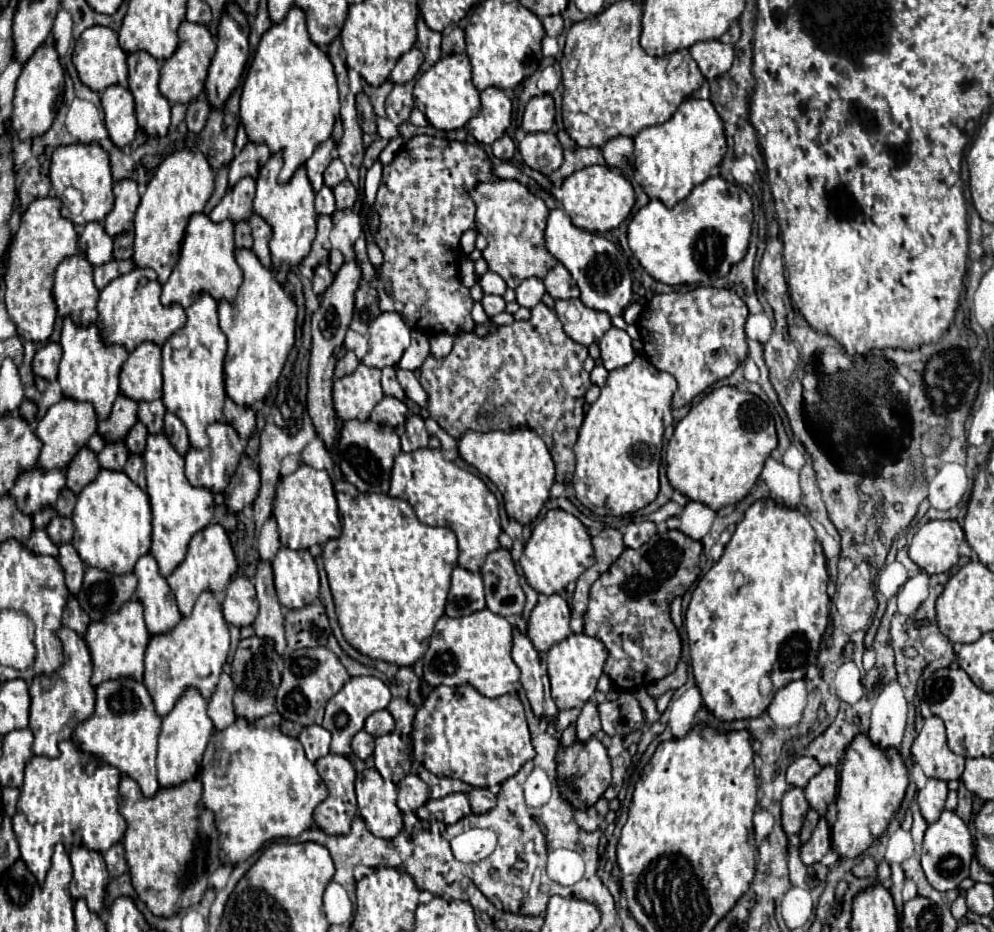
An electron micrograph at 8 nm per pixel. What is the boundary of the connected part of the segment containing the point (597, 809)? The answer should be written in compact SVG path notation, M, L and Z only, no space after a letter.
M598 800L594 806L586 810L574 810L574 818L582 830L594 832L600 828L600 822L604 820L606 812L608 812L608 800Z

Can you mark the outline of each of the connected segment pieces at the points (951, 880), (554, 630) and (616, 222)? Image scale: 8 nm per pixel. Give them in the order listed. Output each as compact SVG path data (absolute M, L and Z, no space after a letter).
M944 810L940 818L934 824L928 824L928 830L924 834L924 844L922 844L922 868L928 878L928 882L940 890L952 890L958 888L958 884L970 876L970 860L972 860L972 836L964 820L952 812Z
M552 594L548 596L544 602L538 602L530 614L530 620L528 620L528 638L530 642L534 644L534 648L538 652L548 652L554 644L562 642L566 636L572 634L570 630L570 608L566 604L566 600L560 596L560 594Z
M588 166L564 180L560 202L574 226L604 234L618 228L628 218L634 206L634 188L622 174L612 172L608 166Z

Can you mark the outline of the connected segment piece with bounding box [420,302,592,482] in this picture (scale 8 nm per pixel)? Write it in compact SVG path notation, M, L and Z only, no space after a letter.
M542 302L532 308L530 320L516 320L510 326L498 328L486 338L476 336L474 332L458 334L454 348L444 358L428 356L420 366L422 376L420 384L428 394L428 412L450 436L462 438L468 430L490 432L502 430L512 432L518 428L534 430L550 448L550 454L556 462L556 480L572 482L574 474L574 452L572 446L578 438L578 428L584 420L584 394L592 386L590 374L582 368L588 358L588 348L570 340L556 312Z

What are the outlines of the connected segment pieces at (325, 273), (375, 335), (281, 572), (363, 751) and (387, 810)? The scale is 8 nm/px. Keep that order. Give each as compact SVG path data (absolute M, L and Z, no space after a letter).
M326 264L318 266L318 268L314 270L314 278L312 278L314 292L320 296L320 294L322 294L322 292L332 284L332 280L334 280L334 274L330 272L330 268L328 268Z
M382 312L368 328L370 352L364 356L366 366L396 366L410 346L410 328L398 312Z
M280 548L272 560L274 584L280 604L302 608L318 596L318 568L308 550Z
M360 730L360 732L352 738L352 752L354 752L358 758L366 760L366 758L372 756L372 750L374 750L374 736L370 736L368 732Z
M366 768L356 780L358 810L366 828L378 838L394 838L402 830L402 812L396 806L396 786L384 782L376 768Z

